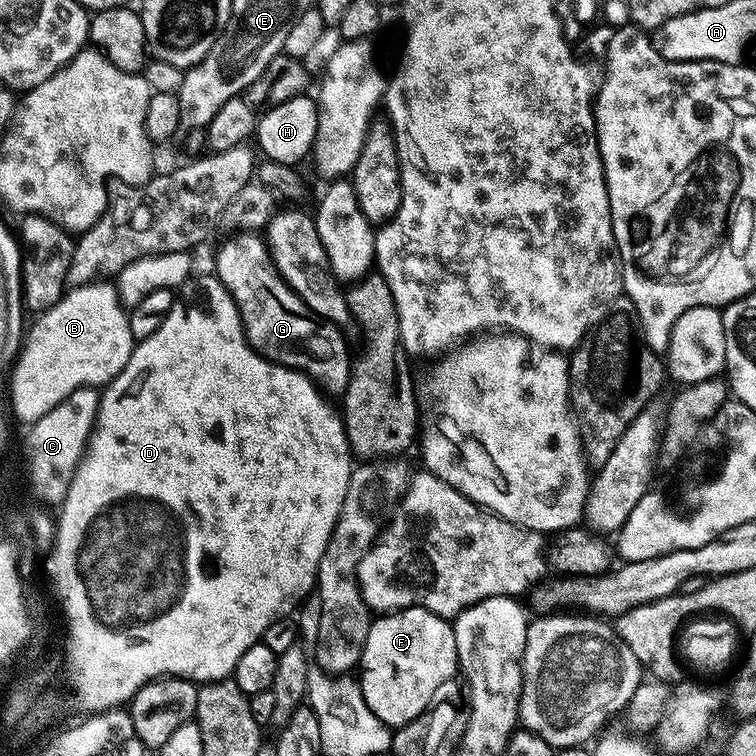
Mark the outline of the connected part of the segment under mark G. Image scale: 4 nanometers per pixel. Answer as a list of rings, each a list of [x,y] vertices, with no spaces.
[[[248,230],[236,234],[217,250],[214,275],[236,303],[248,345],[267,360],[303,372],[325,393],[343,394],[352,377],[354,360],[348,357],[341,329],[314,315],[299,294],[288,287],[274,266],[263,235]]]

